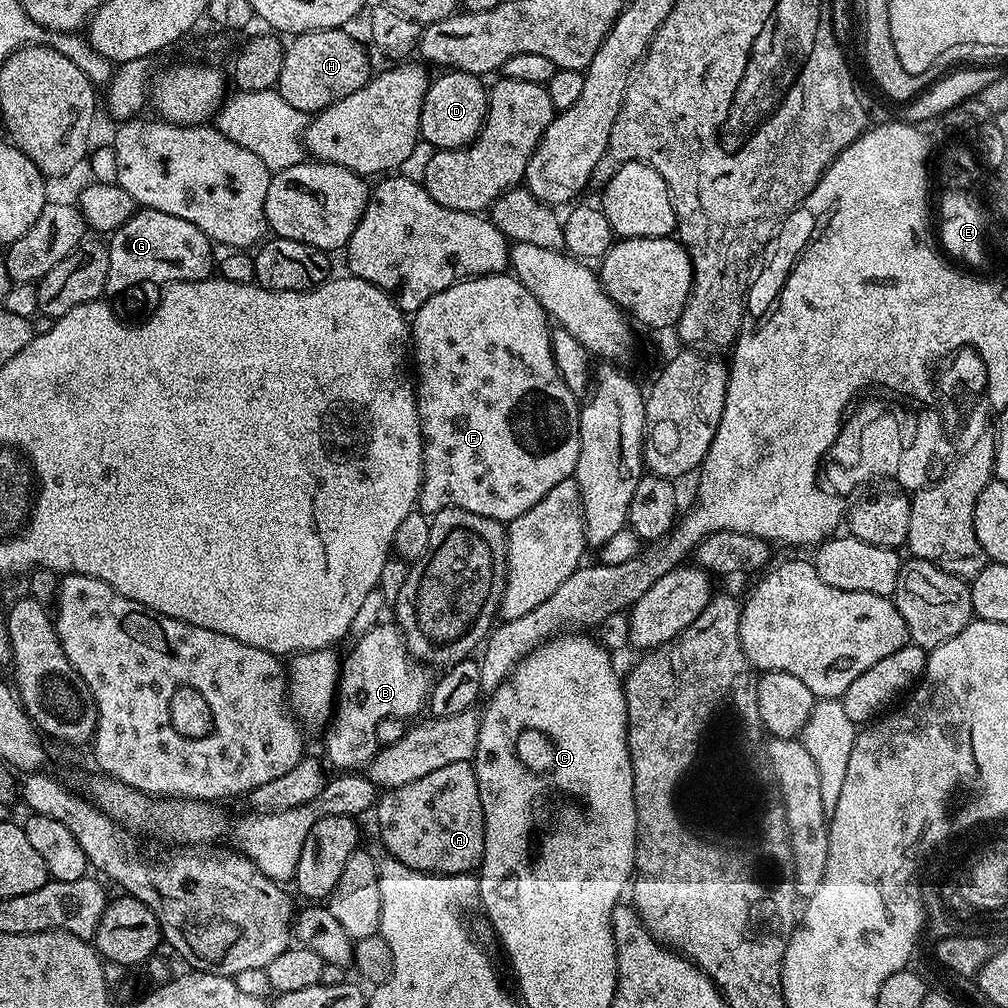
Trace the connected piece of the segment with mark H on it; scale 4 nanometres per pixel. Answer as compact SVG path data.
M327 28L317 32L301 32L284 50L282 74L278 85L282 98L291 106L309 114L321 112L334 102L354 94L368 83L368 56L364 48L344 28Z

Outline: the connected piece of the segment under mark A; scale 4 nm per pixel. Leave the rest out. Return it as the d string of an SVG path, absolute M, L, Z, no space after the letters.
M469 761L450 762L450 766L441 766L439 770L433 770L431 774L426 774L406 786L385 791L383 795L379 797L374 809L374 817L375 816L376 824L380 827L380 840L384 843L385 850L388 851L385 853L387 853L391 859L402 862L402 866L410 866L419 872L439 872L442 876L462 874L463 872L475 873L480 867L480 863L484 857L484 815L482 814L482 798L478 794L476 770Z

